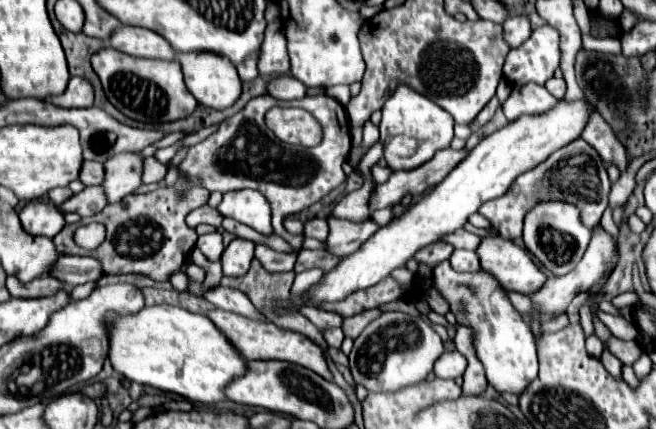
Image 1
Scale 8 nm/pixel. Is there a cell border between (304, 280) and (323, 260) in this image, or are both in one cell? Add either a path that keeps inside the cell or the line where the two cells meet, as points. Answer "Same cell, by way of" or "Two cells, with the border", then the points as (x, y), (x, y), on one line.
Two cells, with the border (296, 274), (300, 274), (301, 272), (304, 272), (305, 270), (314, 267), (322, 268), (322, 271), (324, 271)

